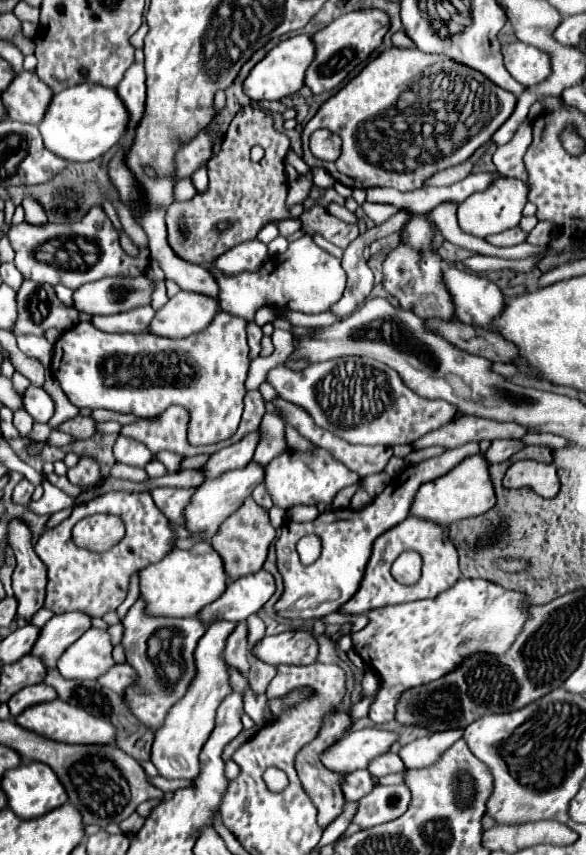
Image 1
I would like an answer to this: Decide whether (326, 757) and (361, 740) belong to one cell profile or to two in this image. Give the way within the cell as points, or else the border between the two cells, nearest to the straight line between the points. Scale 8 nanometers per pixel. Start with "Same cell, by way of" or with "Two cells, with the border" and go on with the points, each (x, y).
Same cell, by way of (343, 752)

